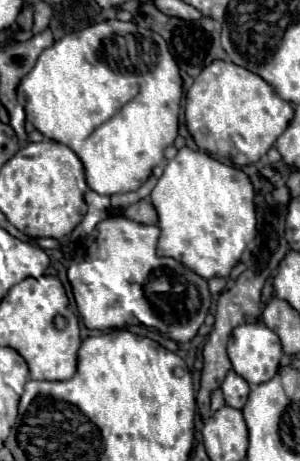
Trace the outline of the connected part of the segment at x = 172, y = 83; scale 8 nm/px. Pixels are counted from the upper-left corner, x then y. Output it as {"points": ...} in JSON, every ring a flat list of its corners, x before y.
{"points":[[105,20,99,22,99,24,93,24,79,31,75,31,67,34,65,38,57,40,53,46,49,46,37,60,35,68,21,80,19,84,19,102,23,104,25,108,25,114,27,114,27,120,49,140,55,140,55,142,61,142,65,146,69,146,71,150,75,150,75,154,81,158,83,166,85,166,85,176,87,176,87,184,91,190,95,190,97,194,103,194,103,196,111,196,111,194,121,194,121,192,131,192,131,190,137,190,153,172,153,168,163,160,163,152,167,146,171,146,177,138,177,132,179,132,179,110,181,110,181,94,183,94,183,80,181,80,181,74,179,74,179,68,175,66,175,60,171,56,171,52,167,50,167,46,163,46,159,42,157,46,157,58,151,58,151,70,145,72,145,74,115,74,115,70,107,64,107,62,95,62,95,58,99,58,99,52,105,48,105,40,107,38,115,38,115,36,127,36,127,34,133,34,137,36,137,26,131,26,127,22,119,20]]}

